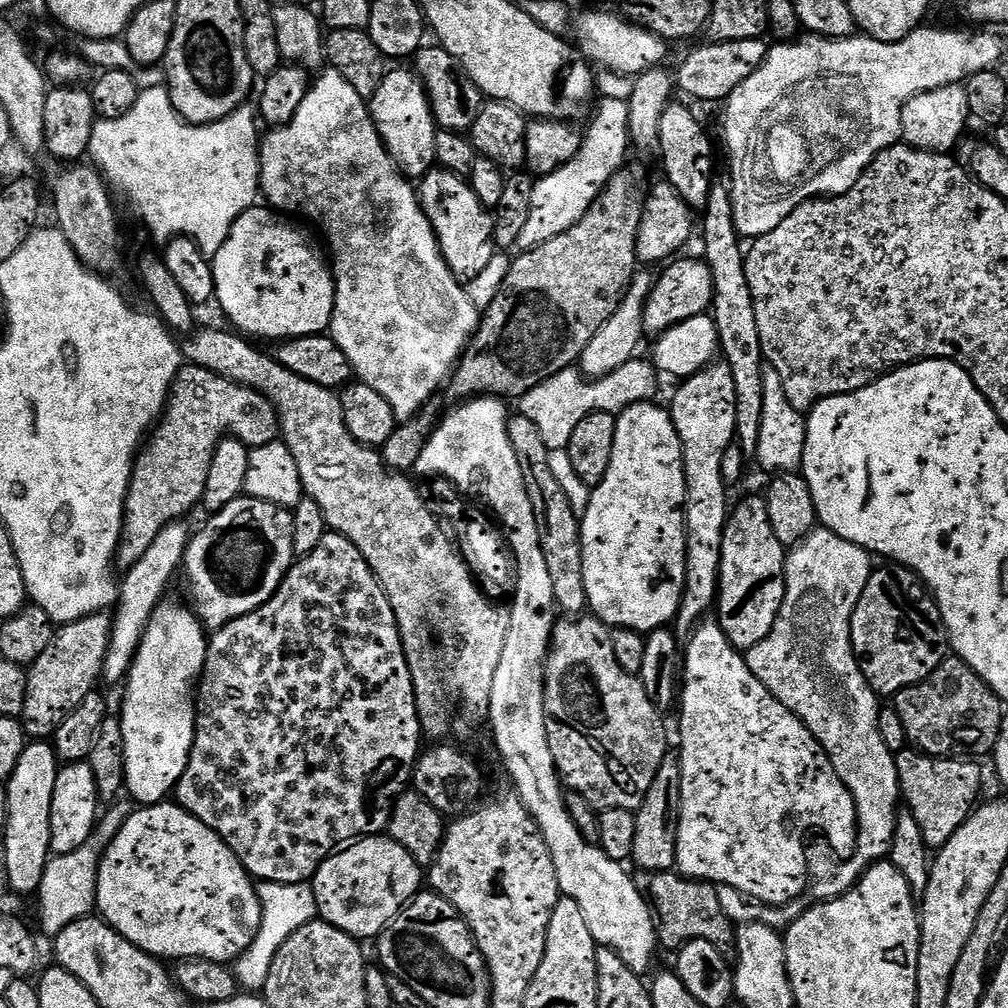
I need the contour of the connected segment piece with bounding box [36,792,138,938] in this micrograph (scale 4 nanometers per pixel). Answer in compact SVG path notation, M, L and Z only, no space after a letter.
M127 792L120 793L103 811L90 838L78 850L66 855L55 855L49 859L40 889L36 893L36 899L40 902L40 924L48 938L55 938L70 922L83 919L95 911L100 859L110 842L117 836L118 830L133 816L137 807L136 800L131 795Z

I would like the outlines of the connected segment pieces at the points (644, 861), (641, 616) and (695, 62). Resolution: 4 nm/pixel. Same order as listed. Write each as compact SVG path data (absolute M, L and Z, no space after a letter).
M669 750L662 758L662 766L658 766L658 774L654 774L654 782L650 782L650 790L646 790L646 798L642 806L637 808L636 829L634 830L634 850L631 863L645 868L645 873L670 872L676 868L676 831L680 821L680 791L682 790L682 770L680 758L675 751Z
M645 402L635 404L616 416L616 433L614 434L614 458L606 478L591 489L588 508L582 514L580 522L580 545L582 546L582 578L586 582L586 598L591 615L608 625L609 629L628 628L631 632L647 634L659 628L671 625L676 619L686 578L686 542L684 541L684 510L688 503L686 474L684 473L684 451L678 438L678 430L672 421L672 413L667 407L659 408L659 403Z
M746 38L745 40L735 40L734 42L704 42L701 48L696 48L684 61L680 64L680 69L675 69L674 80L680 88L688 96L693 96L696 100L720 100L727 101L730 94L734 94L734 90L738 90L738 86L742 86L742 82L746 82L746 78L750 78L750 74L754 74L754 70L758 70L762 66L762 62L768 57L769 45L763 39L755 40L754 38Z

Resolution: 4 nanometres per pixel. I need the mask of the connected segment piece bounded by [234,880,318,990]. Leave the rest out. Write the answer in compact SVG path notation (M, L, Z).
M265 880L256 884L256 893L262 906L262 926L258 926L254 942L250 942L247 950L234 962L237 985L244 990L263 989L270 966L274 966L274 954L282 950L282 942L286 942L294 930L306 926L318 916L311 883L279 884Z

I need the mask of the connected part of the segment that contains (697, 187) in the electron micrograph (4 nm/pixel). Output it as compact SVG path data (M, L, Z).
M673 102L662 114L660 123L660 150L664 156L664 172L667 183L682 194L682 198L693 210L702 210L708 205L714 171L712 172L712 140L704 133L700 120L684 104Z

